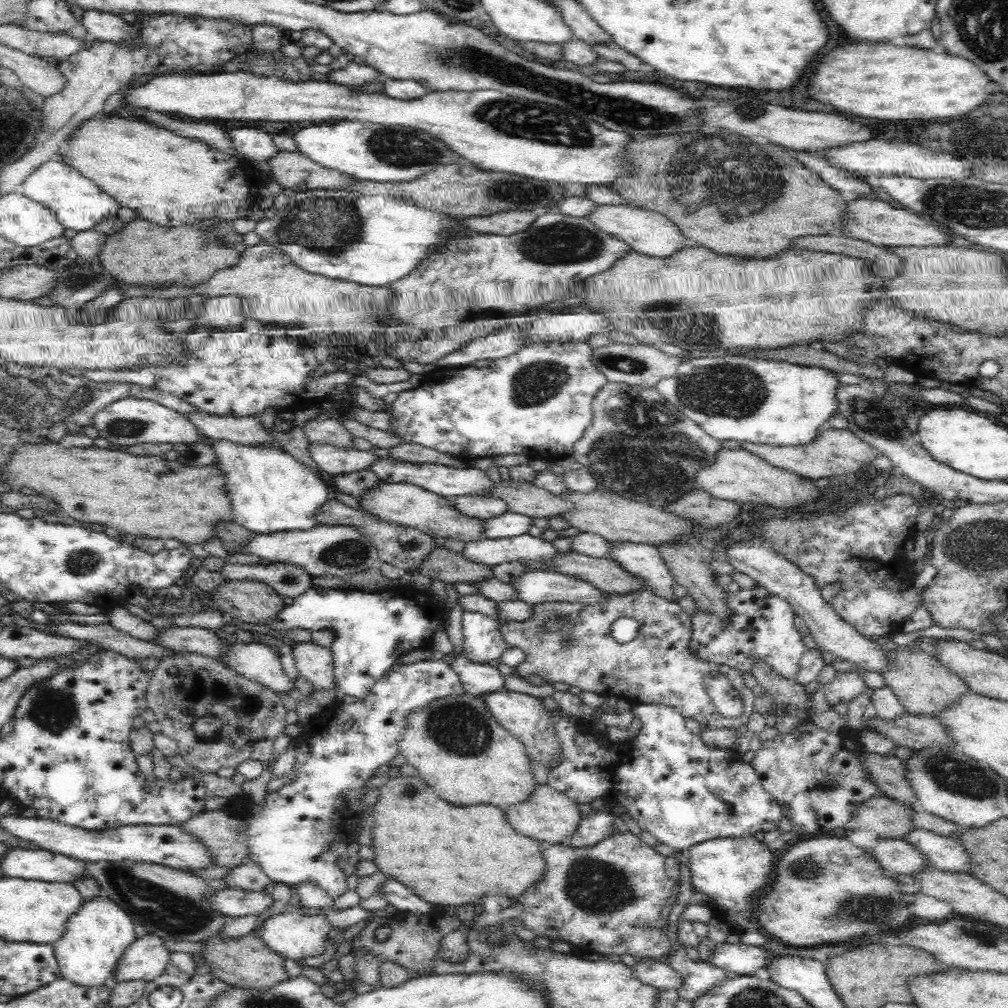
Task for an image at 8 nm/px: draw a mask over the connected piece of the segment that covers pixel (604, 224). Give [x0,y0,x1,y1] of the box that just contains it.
[583,205,697,258]

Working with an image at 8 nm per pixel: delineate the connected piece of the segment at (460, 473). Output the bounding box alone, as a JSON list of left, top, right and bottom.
[367,456,496,499]

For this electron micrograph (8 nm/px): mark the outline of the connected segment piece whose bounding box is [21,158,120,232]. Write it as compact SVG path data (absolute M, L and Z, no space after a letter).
M56 158L38 166L22 184L21 193L54 212L54 217L64 228L72 228L77 232L88 230L91 226L116 216L120 208L114 199L98 190L86 176L78 174L74 168L66 166Z

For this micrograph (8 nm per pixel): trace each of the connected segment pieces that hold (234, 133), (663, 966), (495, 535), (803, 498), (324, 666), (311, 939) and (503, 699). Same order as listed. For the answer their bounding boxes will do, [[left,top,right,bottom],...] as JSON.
[[224,128,278,161],[629,959,681,989],[484,511,531,539],[695,448,822,508],[290,642,334,689],[259,910,332,960],[478,687,562,769]]

